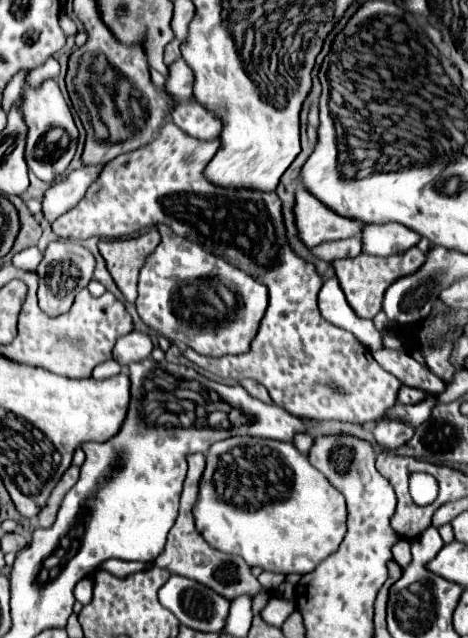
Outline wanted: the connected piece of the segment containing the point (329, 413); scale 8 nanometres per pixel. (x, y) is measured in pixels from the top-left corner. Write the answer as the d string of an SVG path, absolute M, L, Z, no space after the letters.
M174 123L164 125L158 131L158 137L150 141L150 145L144 145L142 149L130 153L122 153L114 161L106 163L102 175L88 188L86 196L52 223L52 231L62 239L78 241L90 237L128 237L132 233L144 231L146 227L154 227L156 223L172 227L178 235L188 237L190 241L202 245L206 251L222 257L230 265L250 273L268 289L268 309L262 317L262 325L258 325L258 333L250 345L250 351L242 355L204 357L190 347L180 347L182 355L188 361L222 379L254 379L262 383L278 407L300 419L338 419L350 423L378 421L386 413L386 409L394 407L396 393L402 383L394 375L384 371L372 359L370 351L348 331L334 327L332 323L322 319L318 311L318 291L322 289L324 279L318 275L312 263L304 261L292 251L286 239L280 197L276 193L262 193L254 189L224 189L204 177L206 163L212 161L218 147L220 137L216 141L198 141L182 133L182 129L178 129Z

